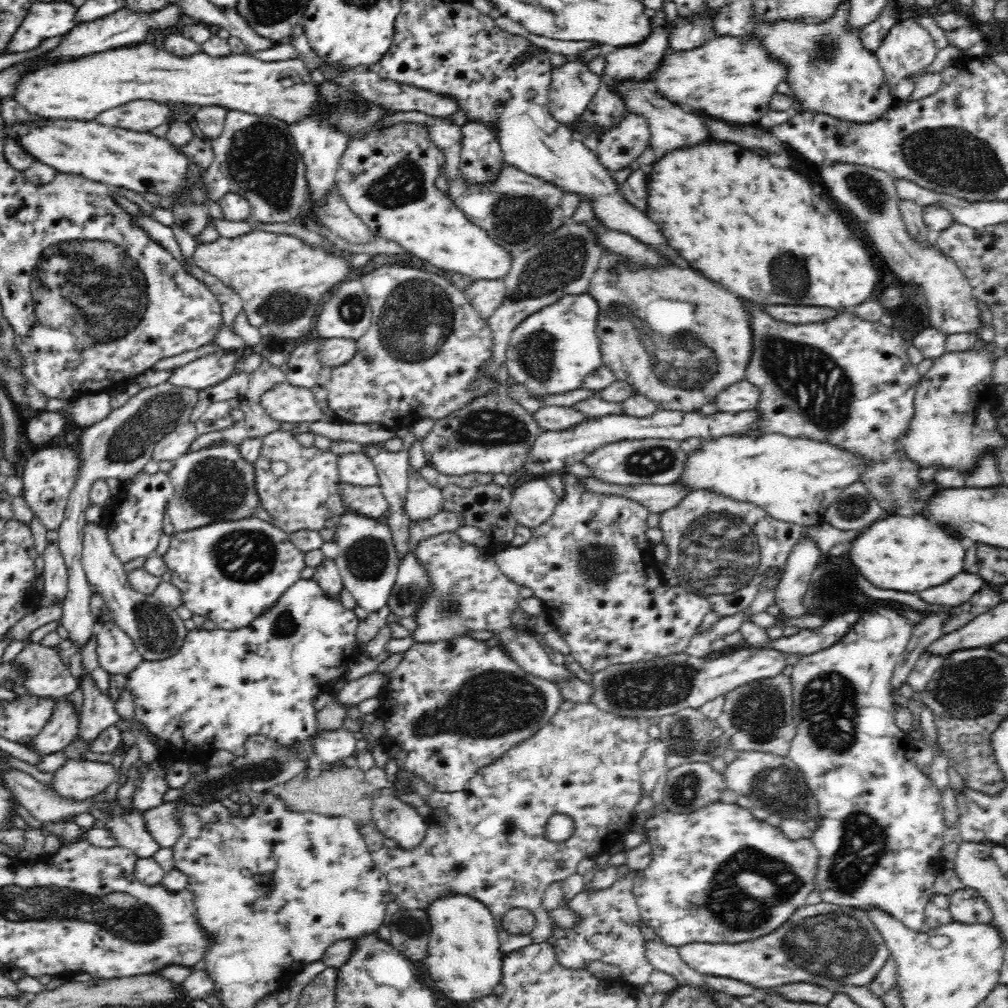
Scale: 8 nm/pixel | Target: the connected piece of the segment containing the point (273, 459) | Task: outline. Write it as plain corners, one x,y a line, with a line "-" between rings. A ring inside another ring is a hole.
281,429
262,437
260,456
254,462
256,493
278,528
288,533
304,529
319,531
328,518
335,520
346,512
339,493
337,458
313,445
301,446
292,433

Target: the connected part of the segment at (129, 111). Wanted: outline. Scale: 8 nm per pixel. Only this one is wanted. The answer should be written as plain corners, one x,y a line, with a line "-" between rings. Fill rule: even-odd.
131,100
120,108
96,116
98,124
118,126
134,132
150,133
160,124
170,123
172,105
153,100

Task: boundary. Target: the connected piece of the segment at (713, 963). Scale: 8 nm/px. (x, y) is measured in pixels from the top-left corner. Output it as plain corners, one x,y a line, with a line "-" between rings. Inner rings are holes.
828,902
798,907
784,924
766,936
736,944
694,942
678,946
678,953
700,974
741,980
758,990
796,982
811,982
828,989
868,987
880,969
891,962
884,937
866,911

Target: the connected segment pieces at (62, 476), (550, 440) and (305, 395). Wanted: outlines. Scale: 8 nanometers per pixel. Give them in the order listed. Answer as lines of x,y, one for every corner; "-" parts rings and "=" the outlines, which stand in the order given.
79,444
47,447
37,450
28,460
22,472
23,498
47,530
58,530
65,517
65,508
70,490
78,480
80,459
77,456
=
657,410
652,416
637,418
634,416
602,416
590,417
572,428
561,431
542,430
538,438
531,444
523,470
530,474
543,474
554,470
562,470
564,466
576,465
583,462
586,456
590,456
593,450
620,442
620,440
642,440
642,438
664,438
677,441
686,438
700,438
714,440
720,436
744,436
750,432
750,428
756,427
761,414
754,410
744,412
716,412
712,416
705,416
698,411
660,411
=
288,381
279,382
264,391
260,404
264,413
278,423
314,423
324,420
322,408
318,406
311,389

